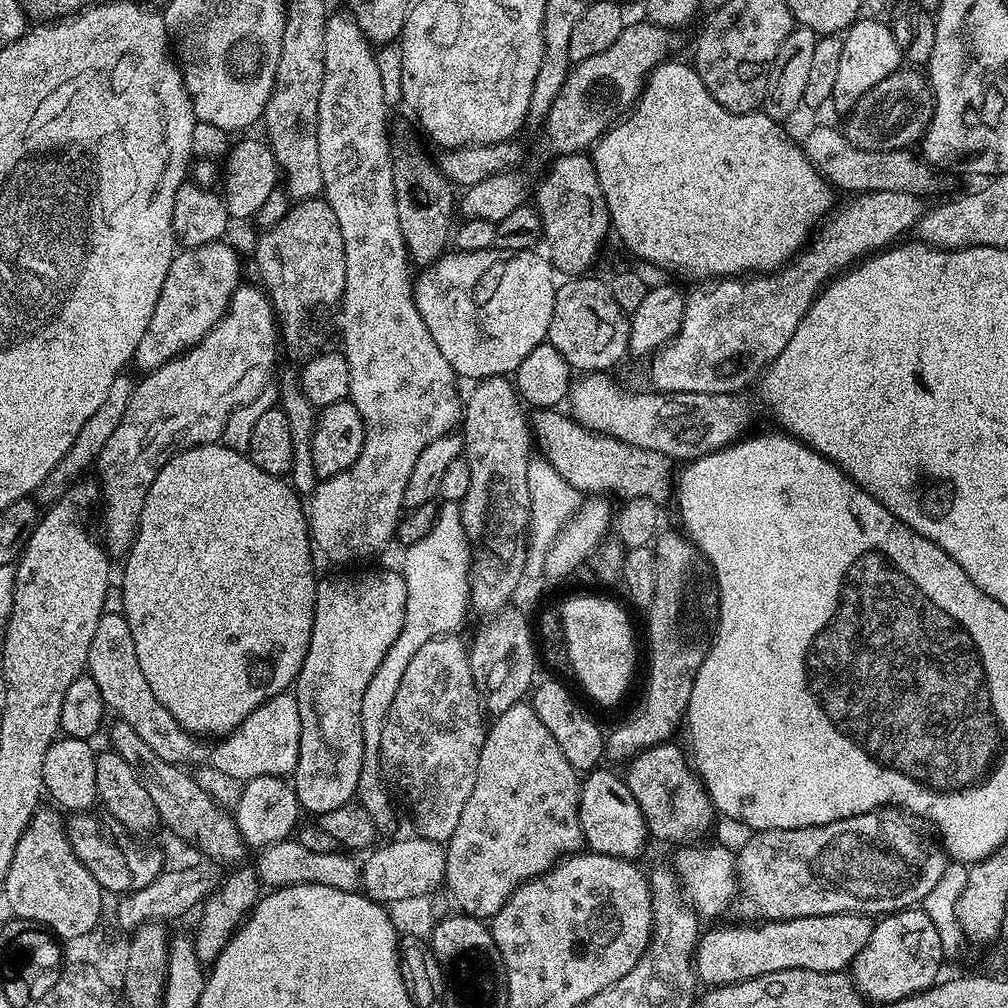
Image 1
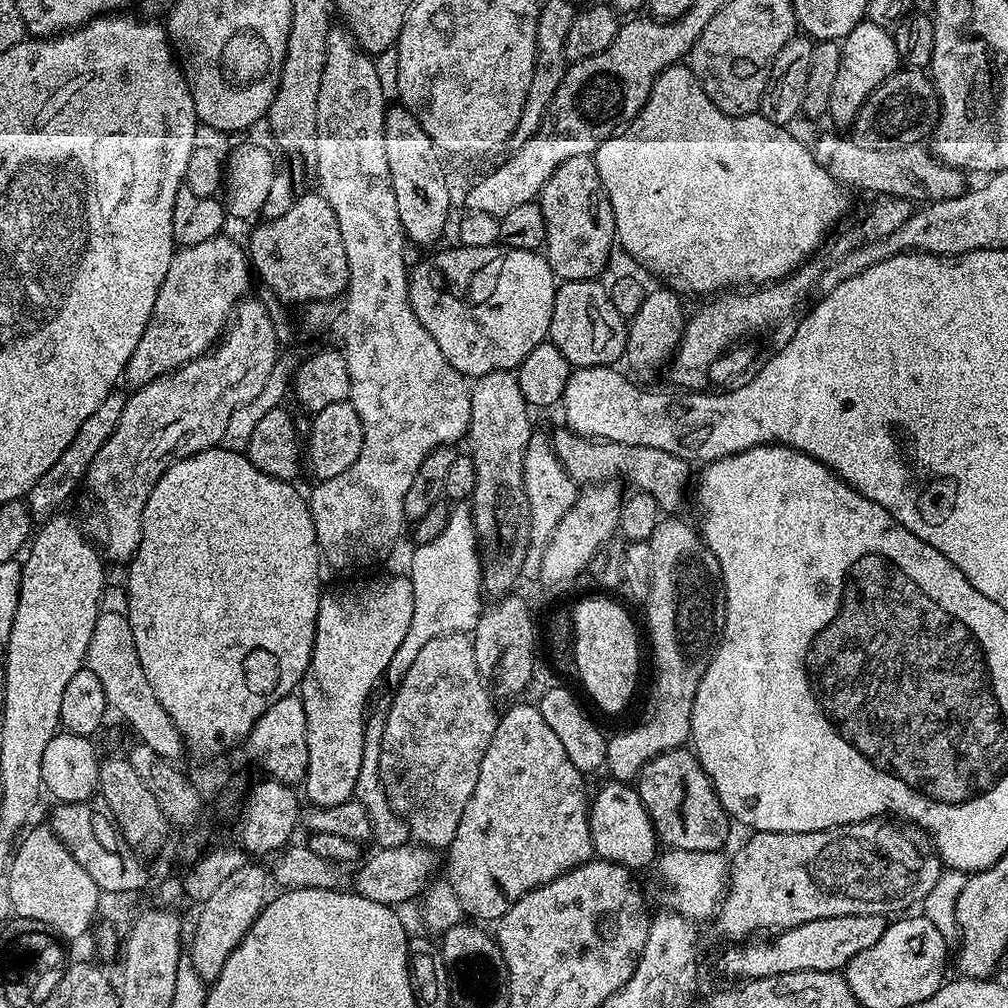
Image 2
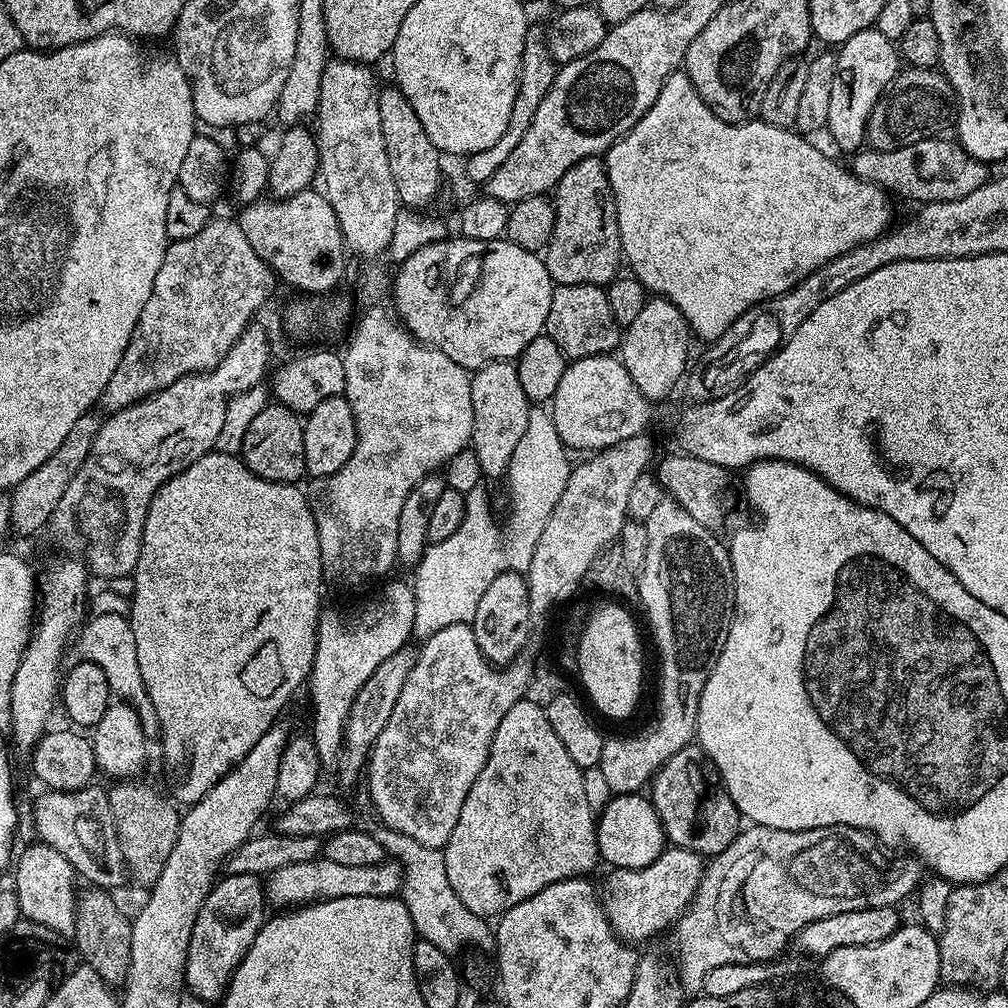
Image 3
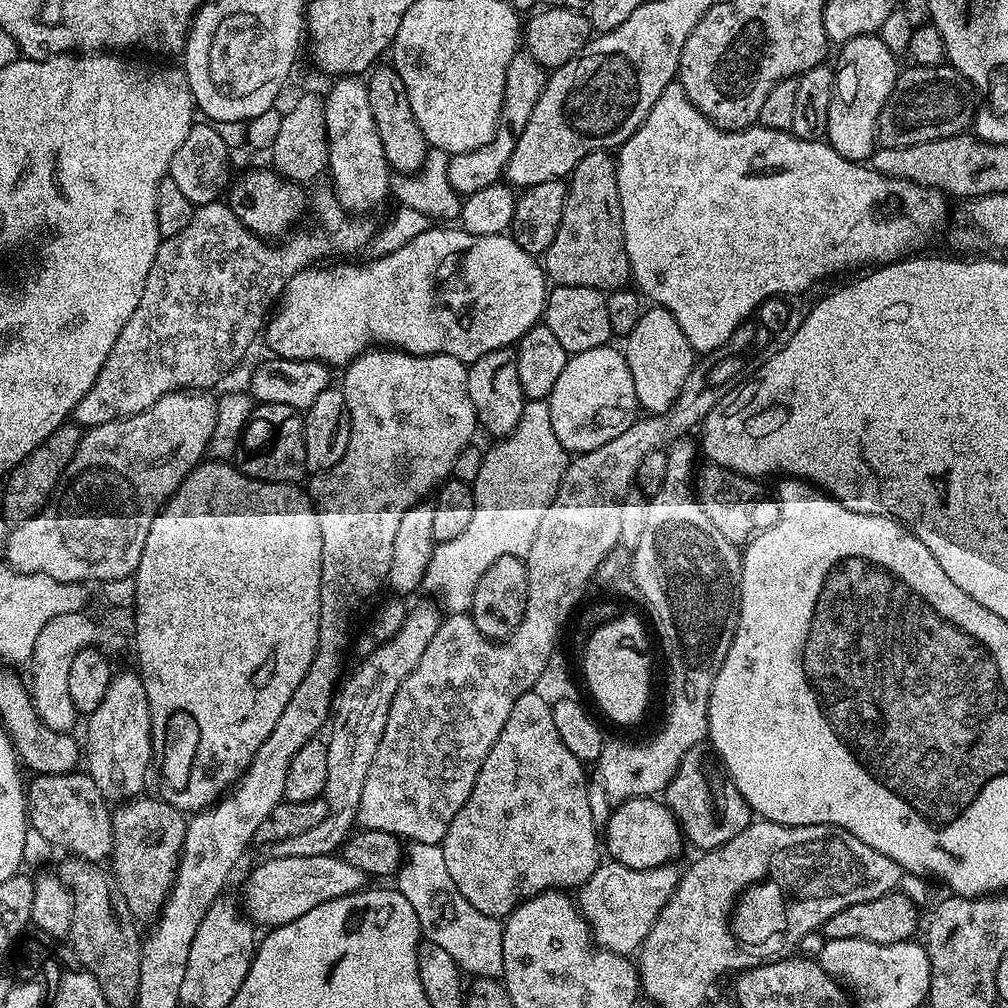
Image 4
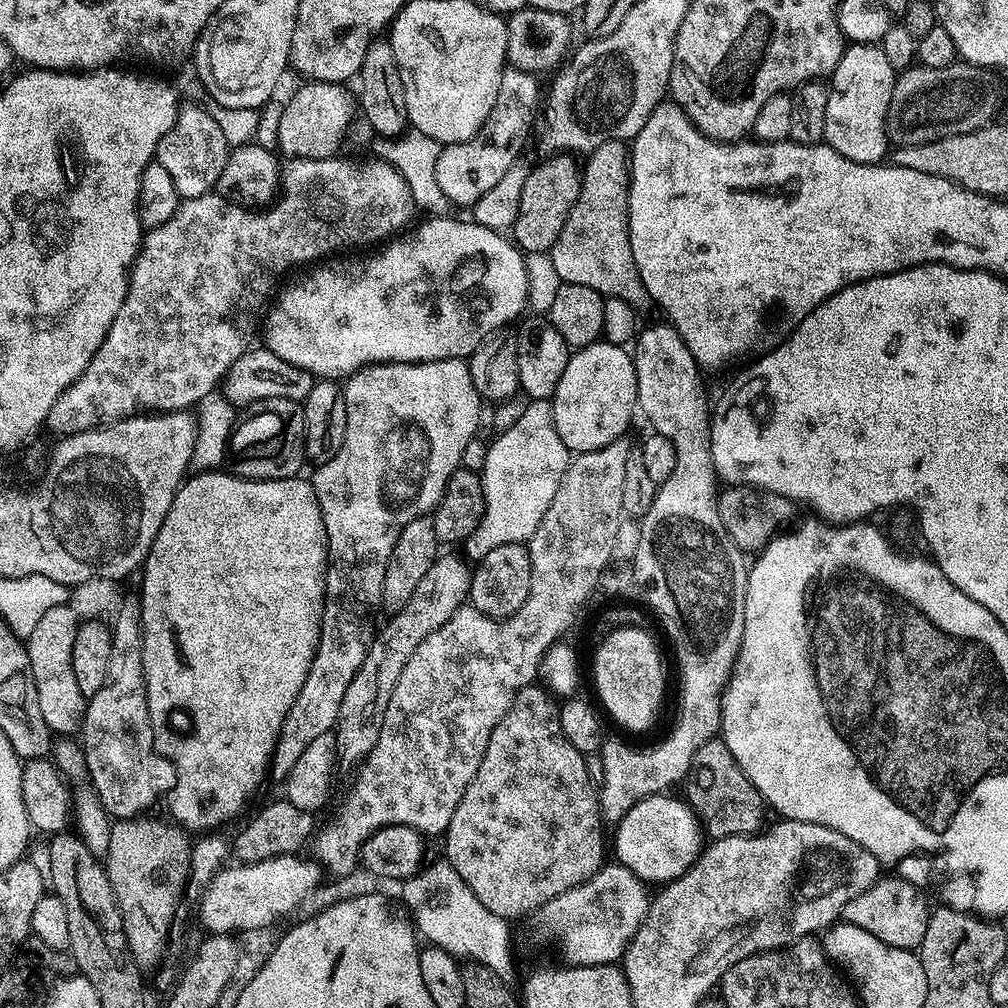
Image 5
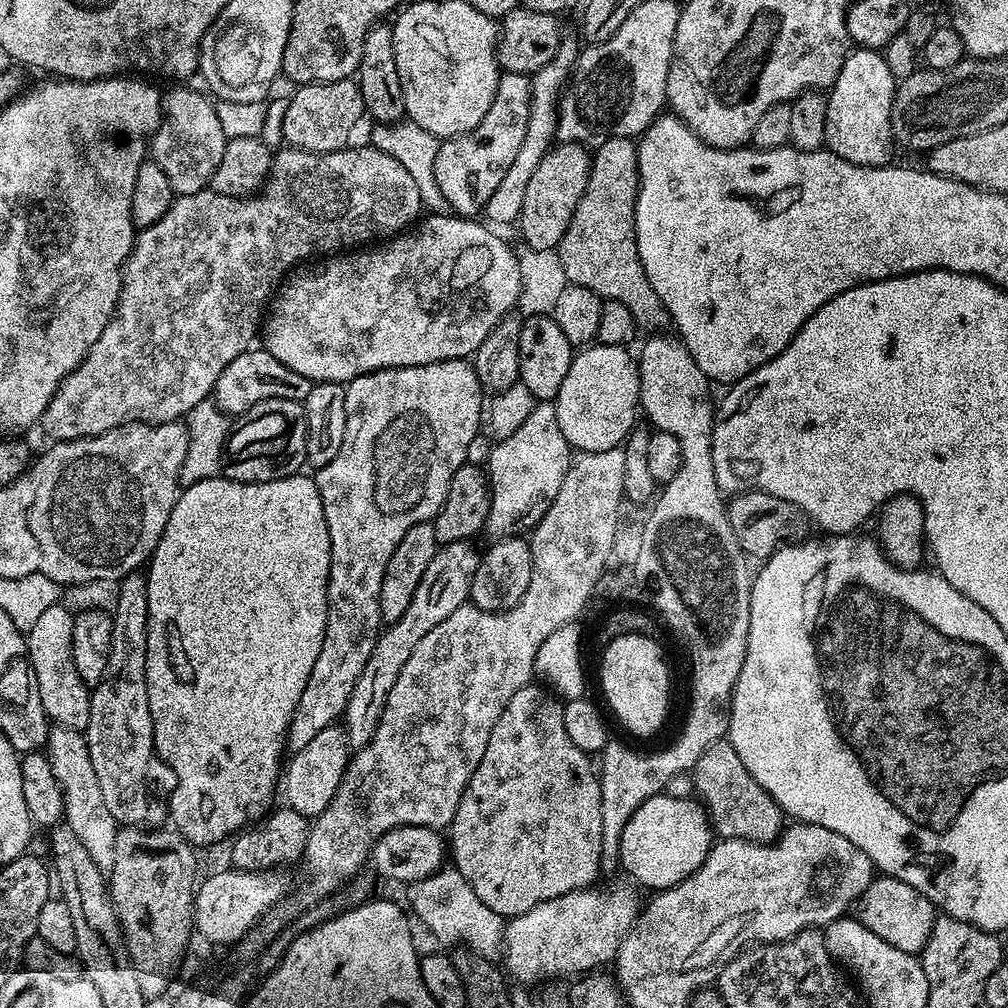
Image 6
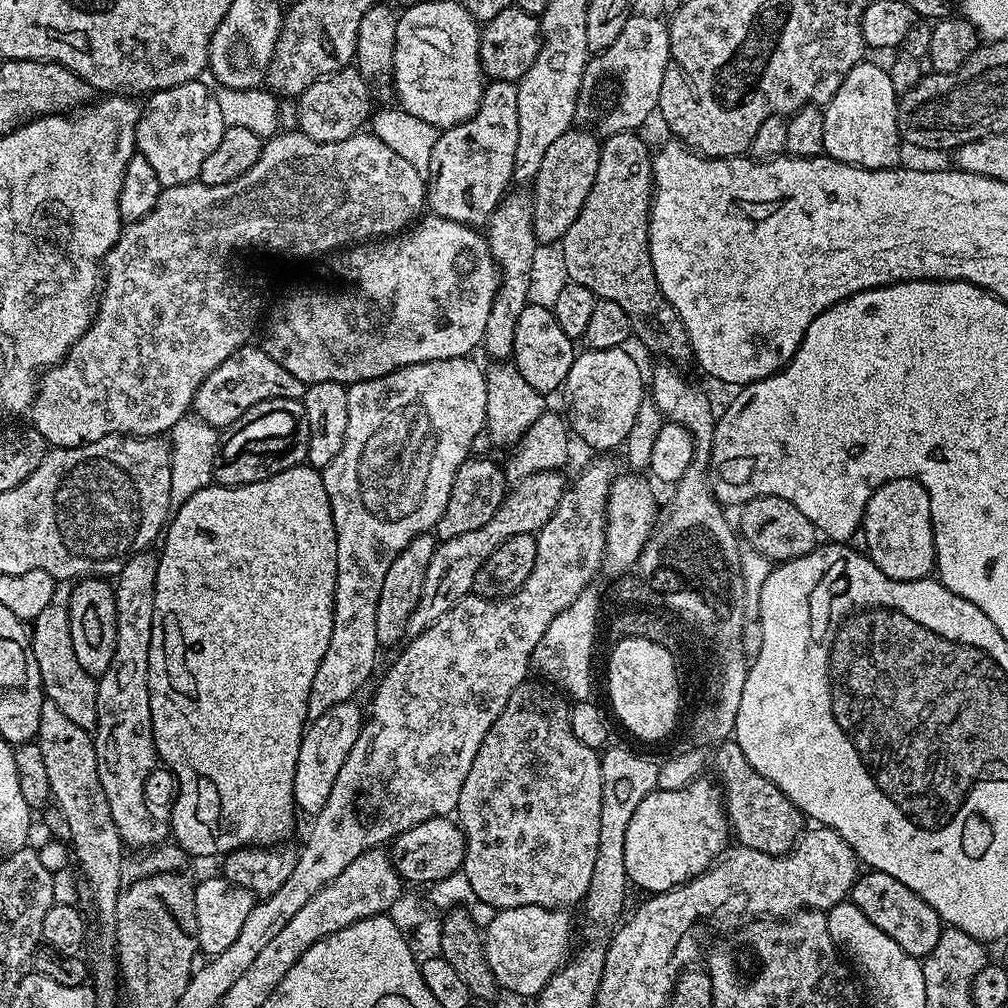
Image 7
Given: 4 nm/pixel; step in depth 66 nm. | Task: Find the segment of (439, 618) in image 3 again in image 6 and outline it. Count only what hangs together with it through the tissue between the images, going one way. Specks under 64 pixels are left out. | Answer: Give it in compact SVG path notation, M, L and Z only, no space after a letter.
M538 402L530 410L526 422L493 447L486 465L488 485L492 488L492 501L486 532L489 537L503 538L513 535L516 528L536 507L551 502L562 486L574 459L574 450L558 430L555 403Z

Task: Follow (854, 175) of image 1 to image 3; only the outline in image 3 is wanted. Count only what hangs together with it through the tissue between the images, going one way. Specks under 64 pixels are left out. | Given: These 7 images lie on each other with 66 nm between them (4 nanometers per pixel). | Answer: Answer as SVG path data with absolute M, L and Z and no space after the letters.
M944 139L923 140L885 152L865 147L851 157L850 171L866 182L874 182L893 197L905 196L919 202L966 198L966 194L974 194L974 190L988 183L989 165L966 154L959 143Z

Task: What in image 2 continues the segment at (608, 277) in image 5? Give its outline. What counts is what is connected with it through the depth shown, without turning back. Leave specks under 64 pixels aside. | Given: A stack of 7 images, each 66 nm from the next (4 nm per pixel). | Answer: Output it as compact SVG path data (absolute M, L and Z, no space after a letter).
M592 156L566 158L540 191L538 203L542 218L546 218L546 238L543 251L550 270L561 281L594 280L608 264L612 244L617 243L614 210L602 186L598 166Z

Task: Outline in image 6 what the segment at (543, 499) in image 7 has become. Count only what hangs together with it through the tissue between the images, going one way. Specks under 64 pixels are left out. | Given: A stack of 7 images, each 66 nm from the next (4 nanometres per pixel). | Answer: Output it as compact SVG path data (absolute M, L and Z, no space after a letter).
M463 540L437 547L430 566L426 566L426 574L422 574L422 582L418 582L418 590L414 590L414 598L410 598L410 606L406 606L406 614L391 621L381 631L362 674L358 674L358 682L354 682L350 702L346 702L342 717L343 730L353 749L364 748L374 738L390 686L398 682L398 674L402 674L402 666L406 666L410 654L414 654L414 646L418 646L418 642L422 642L422 638L426 638L426 634L430 634L438 622L446 622L446 618L450 618L458 606L469 603L474 570L478 570L481 558L481 553L475 552L472 546L469 541Z

